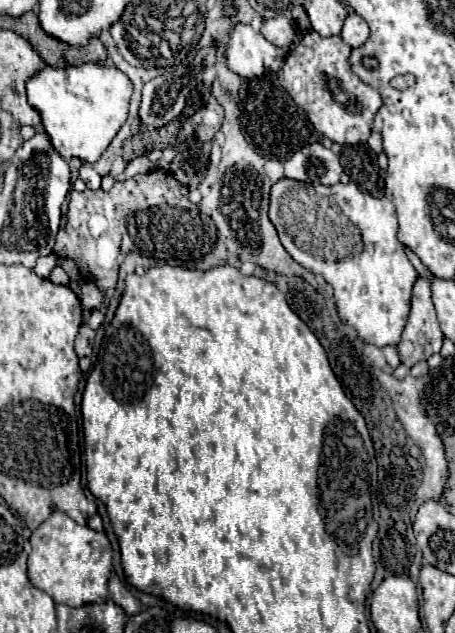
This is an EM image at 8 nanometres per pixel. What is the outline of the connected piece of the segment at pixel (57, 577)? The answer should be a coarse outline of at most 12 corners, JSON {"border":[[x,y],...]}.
{"border":[[52,512],[30,536],[30,582],[58,604],[104,602],[104,532]]}

